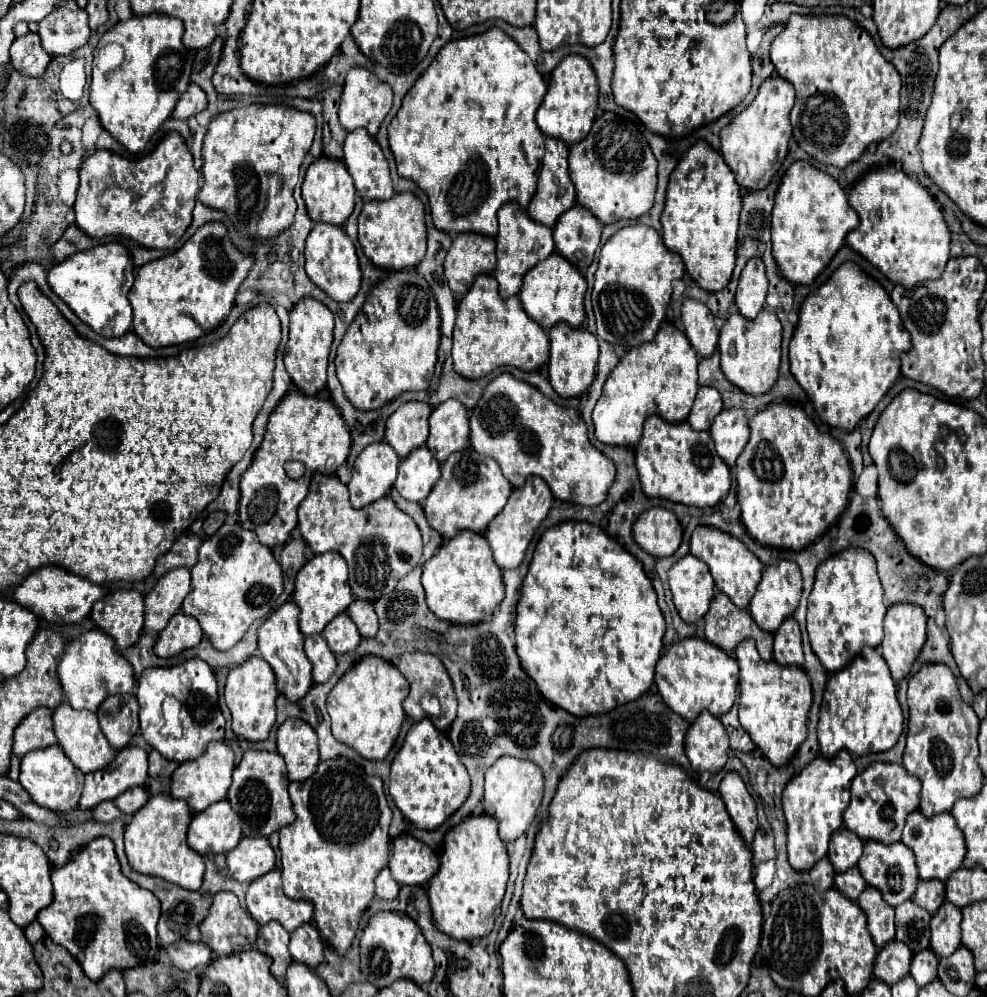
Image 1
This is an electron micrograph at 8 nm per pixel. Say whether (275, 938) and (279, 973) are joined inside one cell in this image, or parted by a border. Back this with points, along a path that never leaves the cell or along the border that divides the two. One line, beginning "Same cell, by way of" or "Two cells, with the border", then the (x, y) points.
Same cell, by way of (284, 956)

